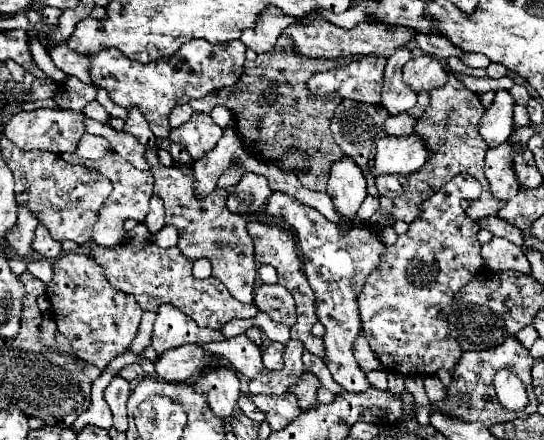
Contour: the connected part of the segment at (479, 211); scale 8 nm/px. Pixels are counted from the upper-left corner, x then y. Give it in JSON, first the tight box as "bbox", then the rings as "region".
{"bbox":[376,75,504,221],"region":[[[450,75],[448,83],[440,89],[430,91],[430,105],[426,107],[424,115],[416,123],[416,133],[426,139],[426,145],[432,149],[432,157],[414,173],[410,175],[378,175],[376,187],[382,197],[392,199],[392,217],[400,221],[414,221],[420,215],[420,203],[432,197],[446,181],[456,177],[458,173],[470,173],[476,177],[482,185],[482,197],[470,205],[470,217],[486,217],[496,215],[500,207],[504,207],[502,201],[496,201],[490,197],[488,181],[484,177],[484,155],[486,155],[486,143],[478,135],[478,121],[484,115],[484,107],[480,105],[480,99],[476,93],[468,91],[458,79]]]}

